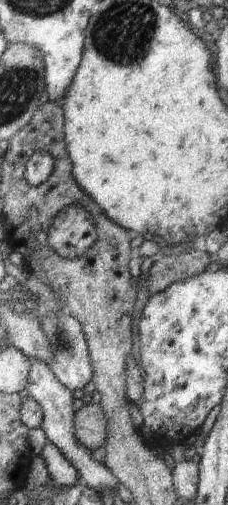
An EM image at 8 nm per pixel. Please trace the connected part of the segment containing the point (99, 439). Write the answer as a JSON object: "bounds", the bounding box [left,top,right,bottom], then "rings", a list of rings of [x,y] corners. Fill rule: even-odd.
{"bounds":[75,403,108,452],"rings":[[[101,403],[88,404],[75,413],[75,437],[89,452],[105,447],[108,439],[108,420]]]}

